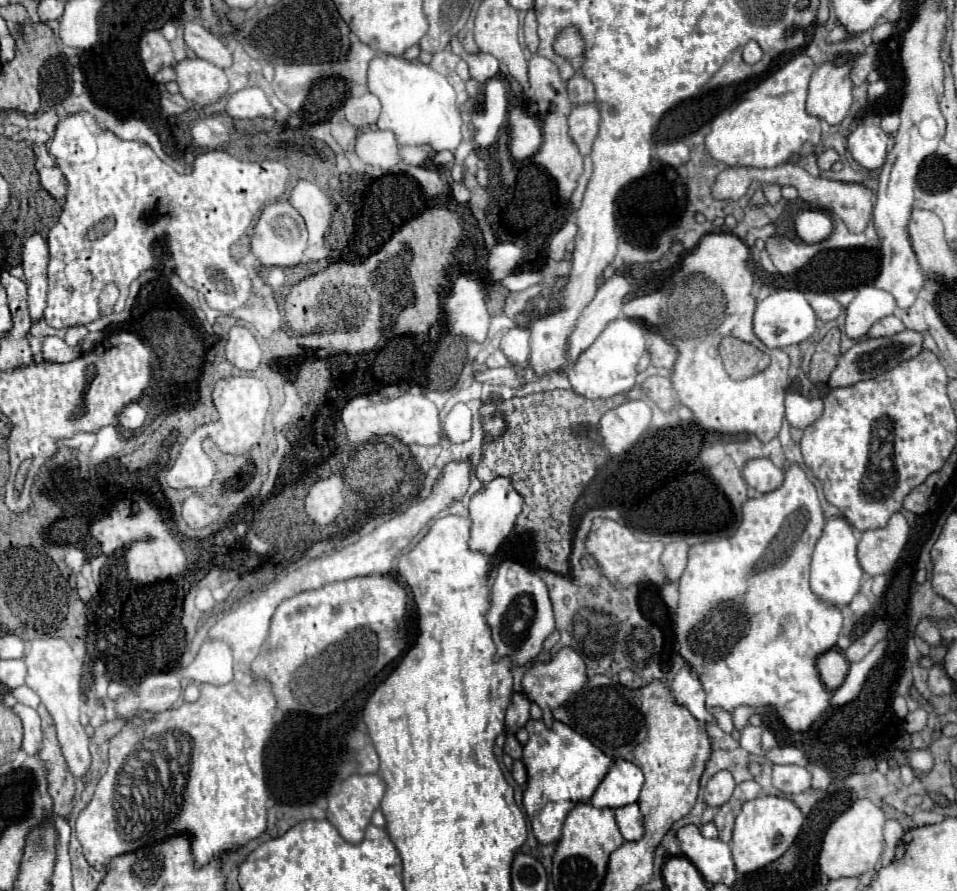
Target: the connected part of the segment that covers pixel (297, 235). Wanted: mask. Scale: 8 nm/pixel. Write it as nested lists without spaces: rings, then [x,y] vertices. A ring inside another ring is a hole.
[[[275,202],[265,206],[265,210],[261,212],[257,224],[255,224],[255,232],[251,238],[251,252],[259,258],[259,262],[263,266],[291,266],[291,244],[293,250],[297,250],[297,254],[303,254],[303,238],[307,236],[307,228],[305,222],[301,218],[301,214],[289,204],[289,202]]]

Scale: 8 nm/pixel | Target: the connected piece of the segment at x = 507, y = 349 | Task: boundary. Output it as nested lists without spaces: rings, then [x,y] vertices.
[[[529,326],[527,328],[511,328],[503,340],[501,340],[501,350],[505,352],[507,360],[513,366],[525,368],[527,358],[529,358]]]

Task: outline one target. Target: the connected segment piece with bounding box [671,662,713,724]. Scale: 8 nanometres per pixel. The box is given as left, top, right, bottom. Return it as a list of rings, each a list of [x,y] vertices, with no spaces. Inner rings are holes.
[[[687,662],[683,664],[683,668],[675,676],[675,680],[671,682],[671,692],[673,692],[675,700],[679,704],[687,706],[689,712],[695,718],[699,718],[699,720],[703,720],[707,724],[713,722],[711,714],[705,710],[705,690],[703,690],[697,674],[693,672],[693,668]]]

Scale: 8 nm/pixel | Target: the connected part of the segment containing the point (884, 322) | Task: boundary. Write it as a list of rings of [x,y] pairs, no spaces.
[[[885,316],[885,318],[881,318],[879,322],[875,322],[875,324],[869,328],[867,338],[893,336],[893,334],[897,334],[897,332],[901,332],[901,330],[905,330],[905,326],[903,326],[903,322],[901,322],[899,318],[895,318],[895,316]]]

